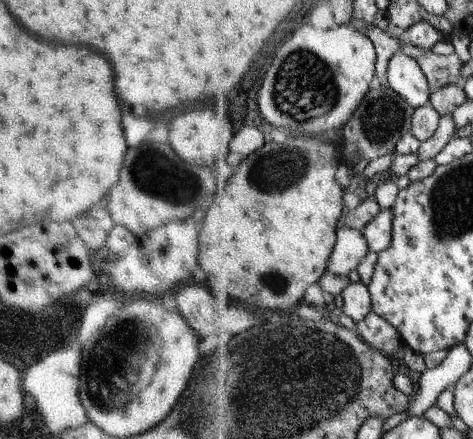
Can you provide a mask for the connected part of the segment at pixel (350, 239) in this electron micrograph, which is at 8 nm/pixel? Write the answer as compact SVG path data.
M347 225L340 228L338 244L329 262L329 272L348 278L354 277L352 272L362 264L370 250L365 231Z

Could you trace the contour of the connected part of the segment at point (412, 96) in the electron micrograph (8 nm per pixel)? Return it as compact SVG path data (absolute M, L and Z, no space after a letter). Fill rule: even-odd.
M398 51L389 62L389 86L399 92L416 110L431 102L434 91L417 58Z

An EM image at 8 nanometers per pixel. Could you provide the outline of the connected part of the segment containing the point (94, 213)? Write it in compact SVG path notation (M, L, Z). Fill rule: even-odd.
M95 204L94 208L80 214L71 223L85 244L94 250L105 246L110 231L116 225L102 204Z

